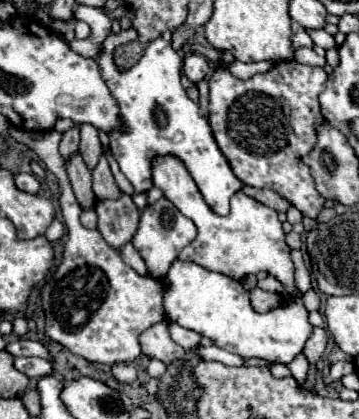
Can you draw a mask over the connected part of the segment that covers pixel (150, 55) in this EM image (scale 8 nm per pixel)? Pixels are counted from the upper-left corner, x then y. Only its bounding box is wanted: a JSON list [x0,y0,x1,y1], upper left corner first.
[98,29,242,213]

